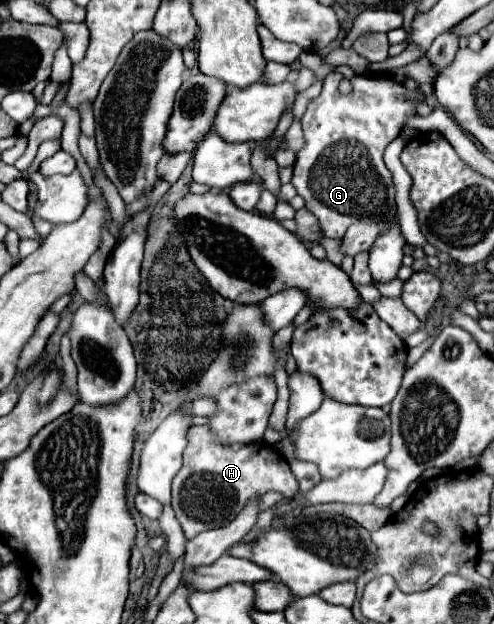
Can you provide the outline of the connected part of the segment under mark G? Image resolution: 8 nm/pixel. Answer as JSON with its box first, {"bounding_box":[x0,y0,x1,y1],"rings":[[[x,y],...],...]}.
{"bounding_box":[291,72,425,282],"rings":[[[331,72],[323,82],[321,94],[307,106],[301,118],[305,146],[297,152],[291,184],[305,198],[305,208],[319,220],[325,238],[343,238],[345,230],[355,222],[389,224],[369,250],[373,280],[389,282],[397,278],[405,236],[401,234],[395,184],[383,162],[383,150],[401,134],[407,118],[417,114],[417,104],[425,104],[425,94],[405,88],[389,74],[355,74],[349,78],[349,94],[339,92],[341,80],[343,74]]]}

